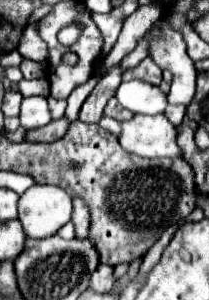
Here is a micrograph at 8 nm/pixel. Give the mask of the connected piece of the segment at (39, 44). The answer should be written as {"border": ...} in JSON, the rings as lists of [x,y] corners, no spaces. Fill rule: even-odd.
{"border":[[[28,25],[24,29],[24,35],[22,35],[20,45],[18,45],[18,53],[24,59],[30,59],[30,61],[36,61],[36,63],[46,65],[48,51],[46,51],[46,43],[36,33],[36,25]]]}

